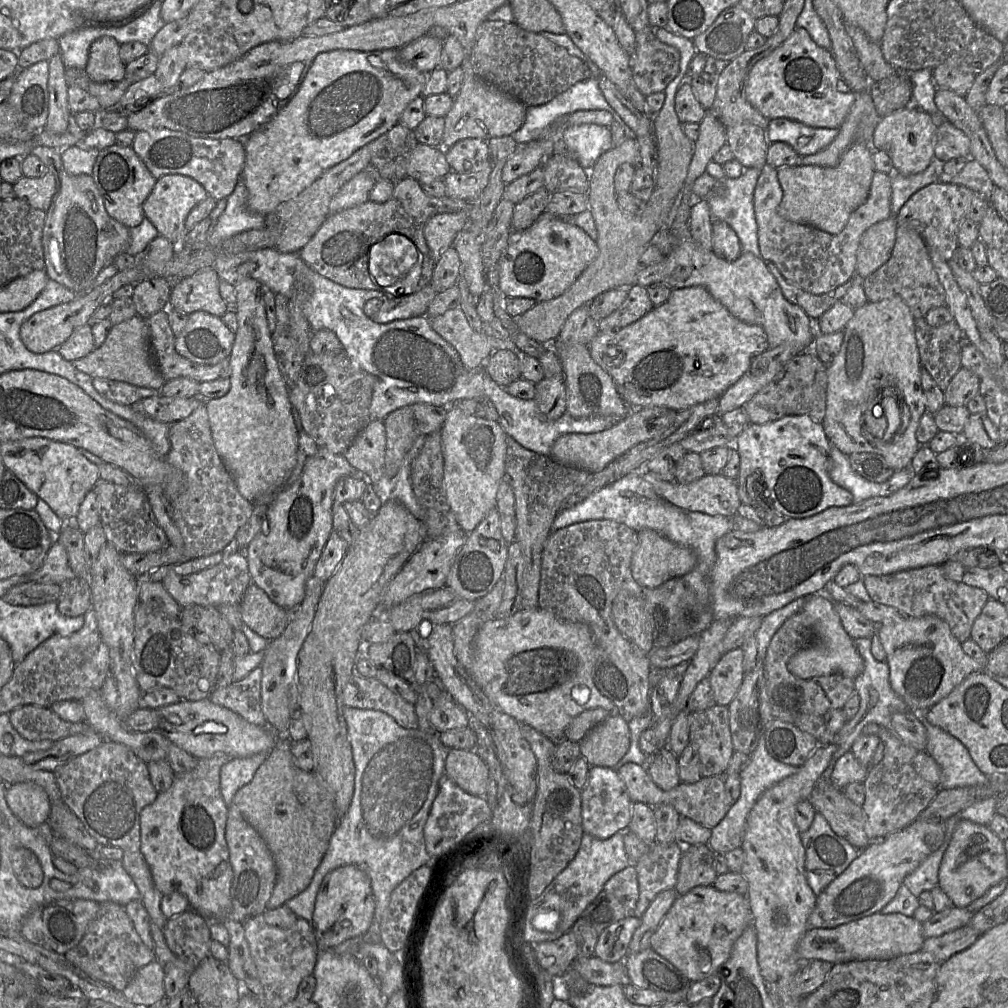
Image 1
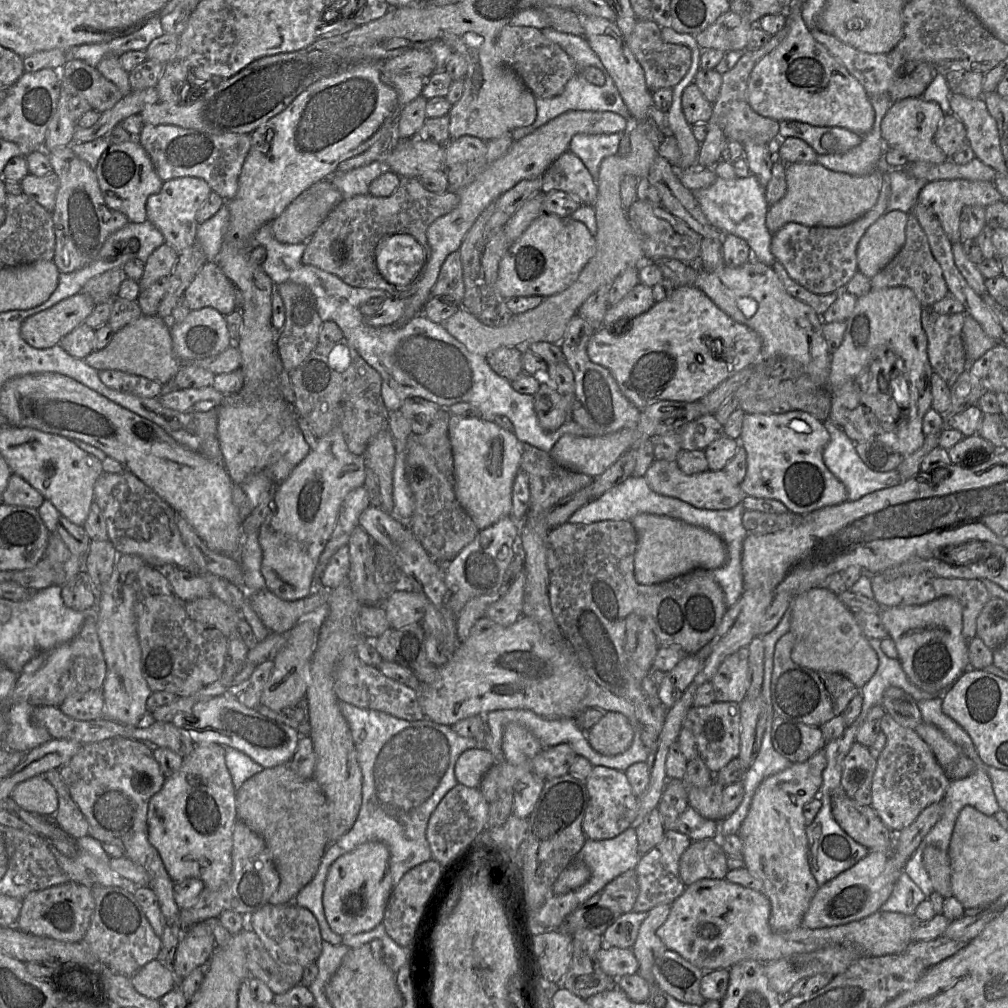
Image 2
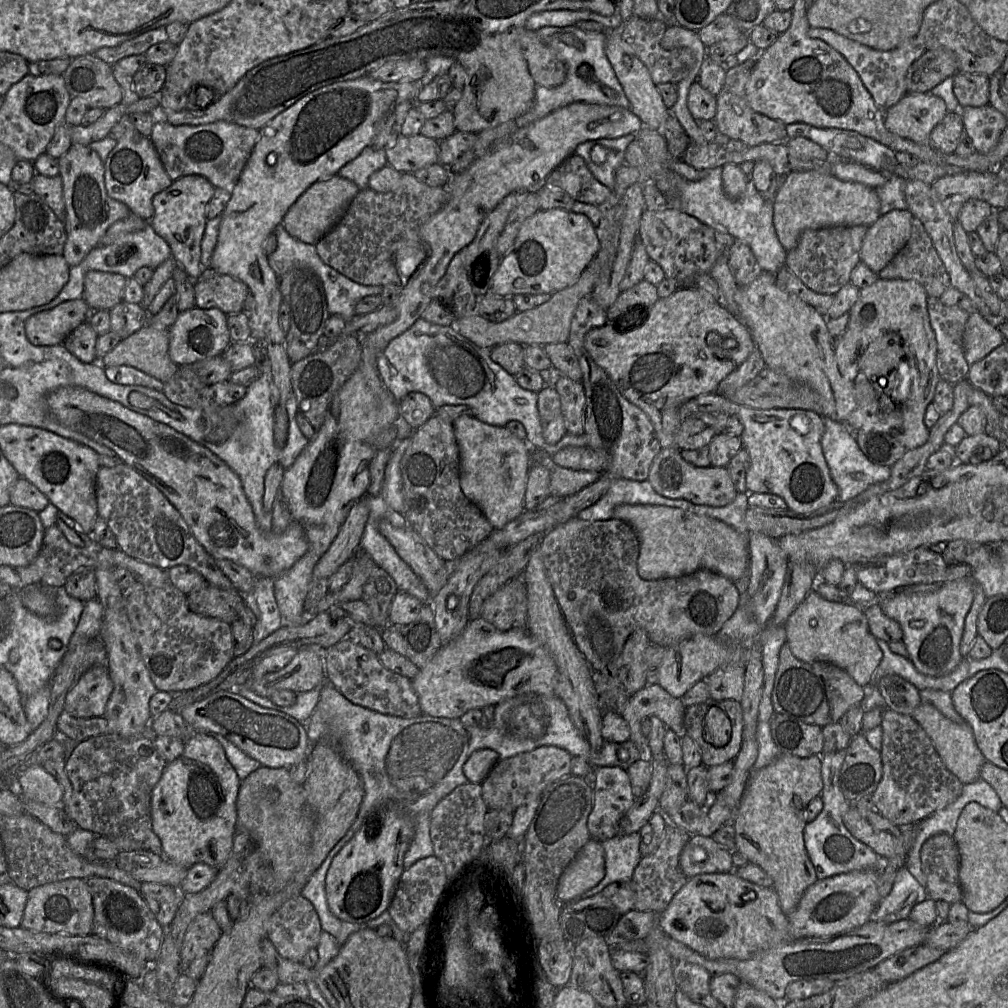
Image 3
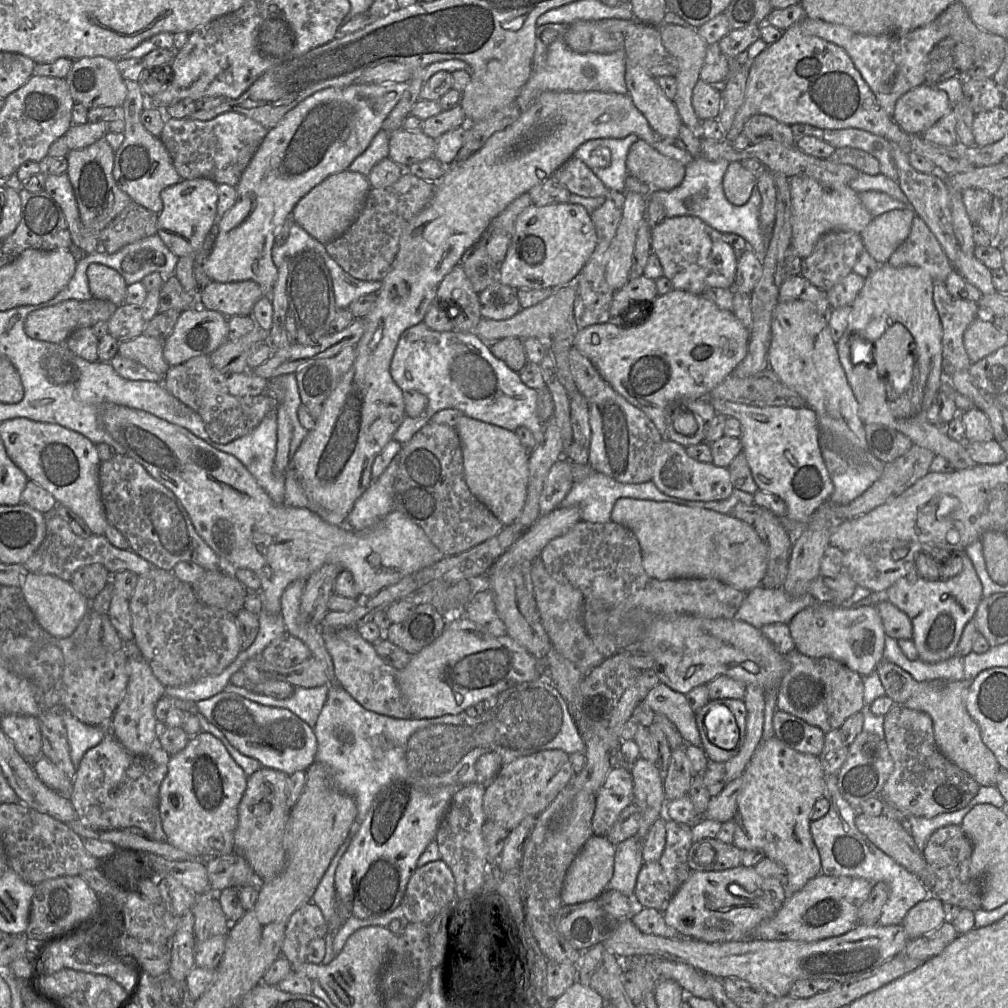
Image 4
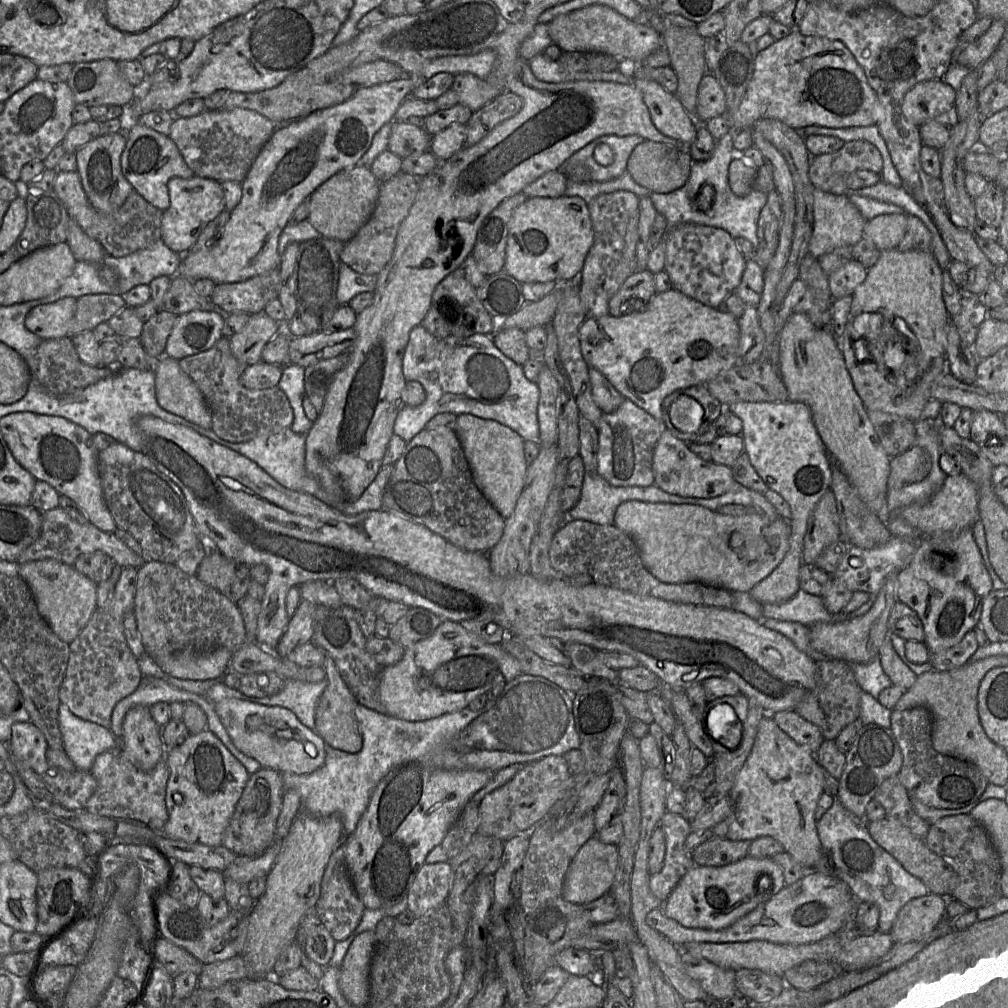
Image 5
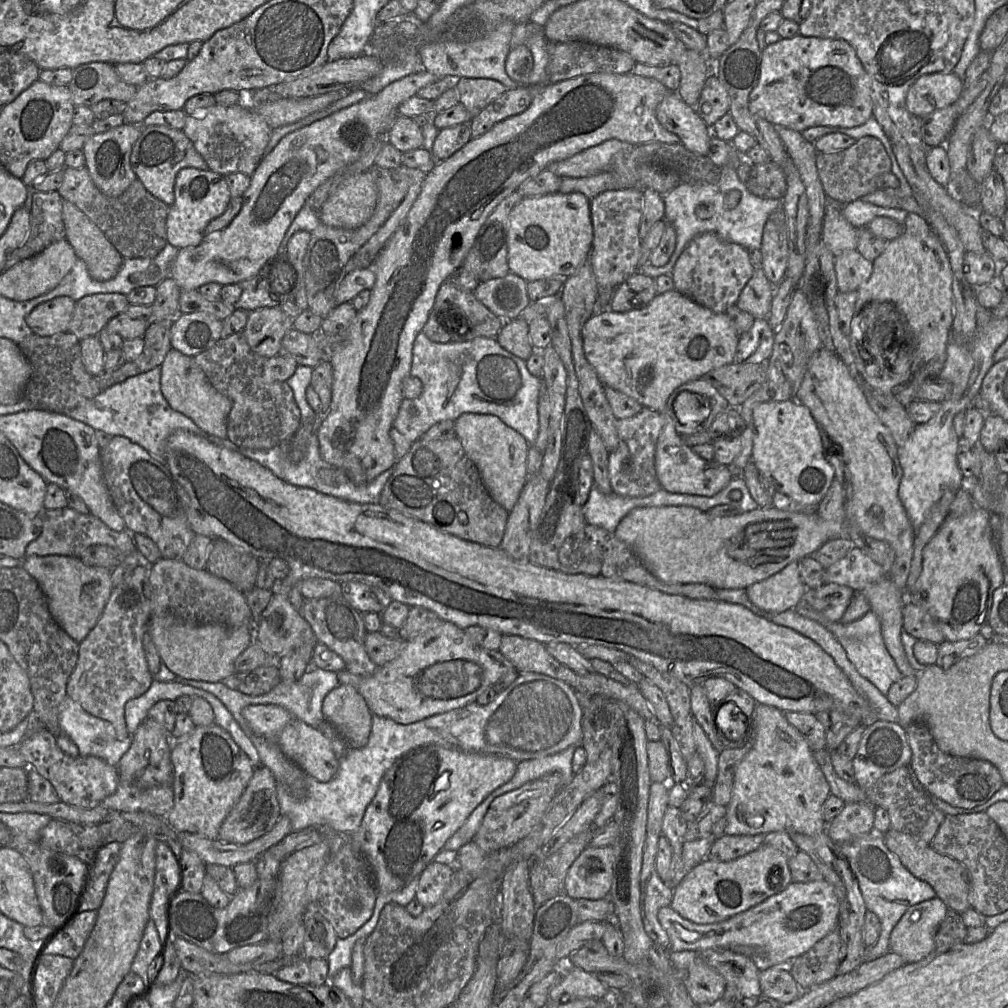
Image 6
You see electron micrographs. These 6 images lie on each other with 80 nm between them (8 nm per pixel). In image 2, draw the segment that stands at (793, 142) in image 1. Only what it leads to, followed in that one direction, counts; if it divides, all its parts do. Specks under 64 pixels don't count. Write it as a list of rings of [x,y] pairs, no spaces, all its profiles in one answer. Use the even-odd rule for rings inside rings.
[[[798,121],[779,122],[779,139],[798,138],[805,141],[818,155],[840,154],[858,146],[862,136],[841,127],[818,127]]]

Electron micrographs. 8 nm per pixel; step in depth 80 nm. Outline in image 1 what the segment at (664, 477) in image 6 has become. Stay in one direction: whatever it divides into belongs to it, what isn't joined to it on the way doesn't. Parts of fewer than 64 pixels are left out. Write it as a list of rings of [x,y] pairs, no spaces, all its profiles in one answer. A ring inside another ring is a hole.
[[[644,470],[643,477],[652,485],[655,493],[666,499],[668,502],[689,511],[703,512],[709,515],[722,515],[732,517],[737,513],[741,500],[738,495],[737,481],[725,477],[722,473],[707,474],[687,484],[676,481],[665,481],[655,474]]]

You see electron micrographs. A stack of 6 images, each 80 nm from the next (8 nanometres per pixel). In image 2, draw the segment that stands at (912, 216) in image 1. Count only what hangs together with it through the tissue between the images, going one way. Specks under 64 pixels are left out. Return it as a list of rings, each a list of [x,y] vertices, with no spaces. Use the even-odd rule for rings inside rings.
[[[966,179],[940,180],[928,182],[921,188],[917,201],[933,209],[943,230],[951,243],[961,242],[959,224],[961,211],[965,206],[980,205],[986,207],[1002,201],[1001,194],[991,181],[972,181]]]

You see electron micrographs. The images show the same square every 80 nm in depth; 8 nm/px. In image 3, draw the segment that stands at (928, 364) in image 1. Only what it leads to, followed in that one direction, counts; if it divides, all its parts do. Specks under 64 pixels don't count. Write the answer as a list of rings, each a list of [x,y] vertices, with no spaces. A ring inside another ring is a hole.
[[[928,297],[927,311],[937,342],[936,365],[941,379],[951,385],[967,378],[970,365],[963,351],[963,332],[970,313]]]

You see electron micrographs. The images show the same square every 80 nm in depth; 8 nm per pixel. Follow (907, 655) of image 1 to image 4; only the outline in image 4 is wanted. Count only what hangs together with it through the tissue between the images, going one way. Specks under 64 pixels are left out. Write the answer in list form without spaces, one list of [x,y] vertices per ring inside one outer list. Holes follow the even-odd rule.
[[[966,552],[962,554],[963,567],[957,575],[940,581],[899,578],[884,594],[883,600],[905,612],[912,623],[912,641],[919,660],[938,663],[955,655],[966,624],[974,617],[983,598],[982,584]]]

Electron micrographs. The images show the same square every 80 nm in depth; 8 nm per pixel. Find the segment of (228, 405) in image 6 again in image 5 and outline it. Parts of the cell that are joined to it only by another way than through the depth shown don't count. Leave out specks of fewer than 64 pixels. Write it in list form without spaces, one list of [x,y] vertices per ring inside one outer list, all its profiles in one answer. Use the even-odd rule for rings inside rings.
[[[163,356],[154,366],[158,404],[165,411],[204,429],[211,429],[211,411],[193,380],[182,371],[179,361]]]

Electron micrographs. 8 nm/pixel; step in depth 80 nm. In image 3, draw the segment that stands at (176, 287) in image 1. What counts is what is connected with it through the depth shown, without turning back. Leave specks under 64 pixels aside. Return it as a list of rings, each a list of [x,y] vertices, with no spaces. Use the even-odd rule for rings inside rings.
[[[211,267],[203,268],[193,286],[195,308],[215,308],[227,316],[242,312],[244,302],[250,294],[245,283],[219,274]]]

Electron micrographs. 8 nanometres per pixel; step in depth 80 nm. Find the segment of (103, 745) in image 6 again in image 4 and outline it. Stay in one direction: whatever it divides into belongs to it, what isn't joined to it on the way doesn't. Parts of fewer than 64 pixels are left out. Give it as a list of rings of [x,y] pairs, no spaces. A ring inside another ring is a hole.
[[[60,708],[60,713],[67,733],[70,759],[76,768],[84,754],[103,740],[106,730],[102,726],[82,723],[66,709]]]

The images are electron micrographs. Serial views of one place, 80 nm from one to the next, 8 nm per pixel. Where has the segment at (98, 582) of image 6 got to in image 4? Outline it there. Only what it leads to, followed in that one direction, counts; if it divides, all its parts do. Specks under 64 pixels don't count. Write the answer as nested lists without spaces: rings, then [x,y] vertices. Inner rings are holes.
[[[28,573],[20,587],[24,599],[38,624],[51,636],[58,639],[66,638],[73,634],[84,615],[90,609],[91,601],[77,592],[69,581],[53,575]]]

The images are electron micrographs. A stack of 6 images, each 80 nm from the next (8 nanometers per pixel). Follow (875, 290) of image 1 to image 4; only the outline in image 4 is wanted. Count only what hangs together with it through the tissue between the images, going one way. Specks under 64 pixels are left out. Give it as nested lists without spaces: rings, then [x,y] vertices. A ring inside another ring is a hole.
[[[917,215],[913,218],[907,239],[887,263],[892,267],[918,266],[927,271],[934,282],[946,282],[954,269],[935,235]]]

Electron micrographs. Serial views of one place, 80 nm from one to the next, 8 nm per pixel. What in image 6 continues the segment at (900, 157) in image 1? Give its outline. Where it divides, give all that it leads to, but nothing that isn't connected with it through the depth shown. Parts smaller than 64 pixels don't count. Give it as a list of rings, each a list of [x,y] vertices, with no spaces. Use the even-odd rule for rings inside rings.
[[[953,72],[920,77],[906,94],[906,107],[920,119],[935,110],[953,105],[964,89],[963,79]]]

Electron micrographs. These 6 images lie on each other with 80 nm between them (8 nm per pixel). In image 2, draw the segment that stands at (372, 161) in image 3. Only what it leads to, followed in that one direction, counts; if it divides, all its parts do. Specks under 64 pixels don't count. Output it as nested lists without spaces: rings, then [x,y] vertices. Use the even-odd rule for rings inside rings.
[[[374,161],[344,173],[334,173],[330,178],[341,193],[342,200],[369,194],[369,186],[385,169],[384,161]]]

